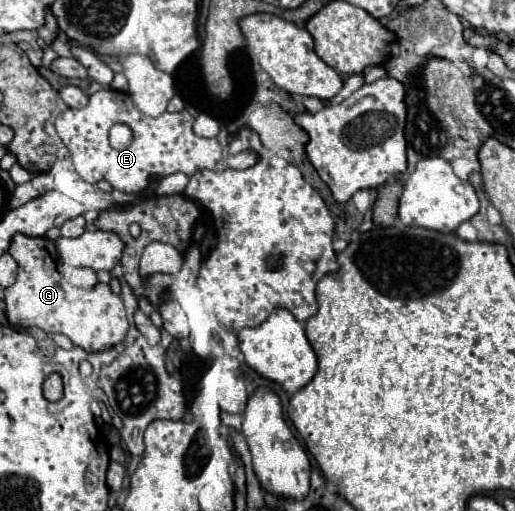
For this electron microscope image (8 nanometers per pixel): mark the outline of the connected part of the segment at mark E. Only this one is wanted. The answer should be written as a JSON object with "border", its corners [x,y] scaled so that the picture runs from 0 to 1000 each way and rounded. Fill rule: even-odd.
{"border":[[[200,174],[181,182],[161,213],[130,213],[118,221],[107,237],[107,252],[138,295],[146,335],[161,354],[192,358],[204,350],[239,378],[282,374],[293,362],[293,346],[324,346],[348,335],[371,346],[394,331],[480,331],[499,319],[499,299],[491,295],[472,295],[437,311],[421,272],[398,272],[375,260],[375,237],[379,229],[363,213],[317,221],[305,233],[282,229],[247,182]]]}

